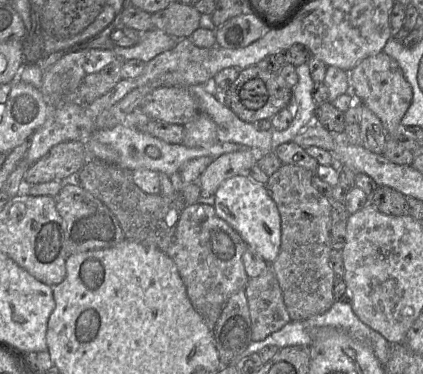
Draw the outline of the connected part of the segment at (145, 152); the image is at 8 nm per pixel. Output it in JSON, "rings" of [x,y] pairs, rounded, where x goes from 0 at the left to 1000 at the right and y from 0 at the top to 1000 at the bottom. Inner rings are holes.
{"rings":[[[288,332],[260,345],[229,348],[220,353],[215,372],[267,393],[281,412],[277,439],[288,449],[303,449],[312,457],[324,452],[348,452],[390,463],[400,473],[421,463],[437,436],[459,422],[496,417],[511,425],[532,409],[596,396],[572,385],[520,374],[480,393],[442,393],[430,385],[402,385],[371,366],[336,353],[331,345],[305,342]]]}

